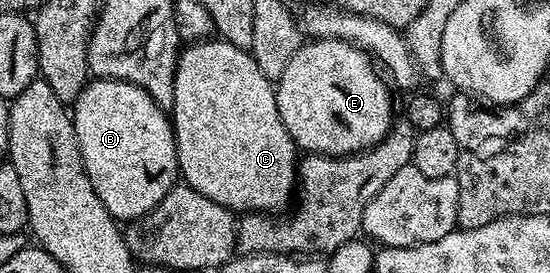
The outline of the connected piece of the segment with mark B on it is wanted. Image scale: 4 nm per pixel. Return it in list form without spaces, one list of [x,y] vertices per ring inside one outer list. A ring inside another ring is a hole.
[[[93,79],[72,102],[71,116],[87,179],[118,222],[128,223],[150,213],[178,184],[173,122],[147,91],[126,81]]]

